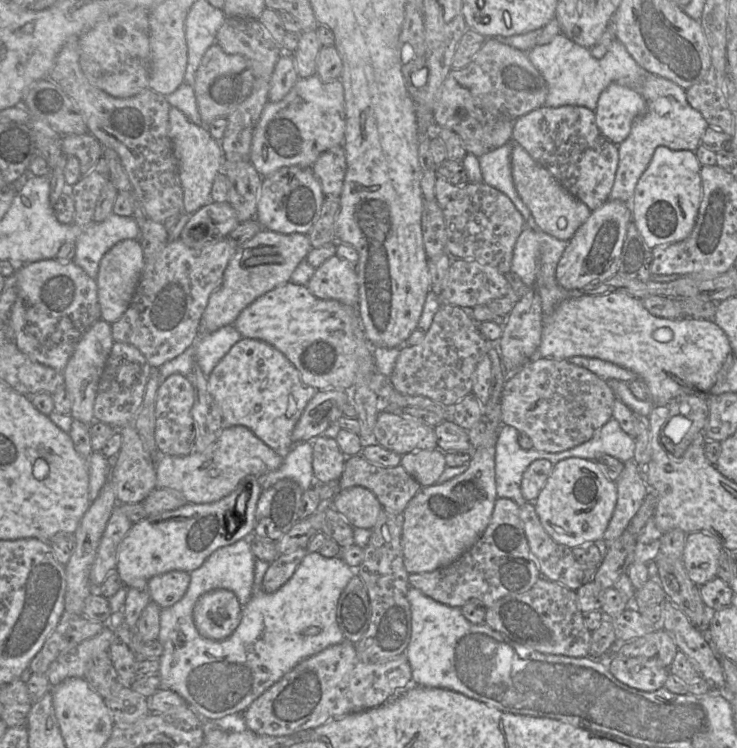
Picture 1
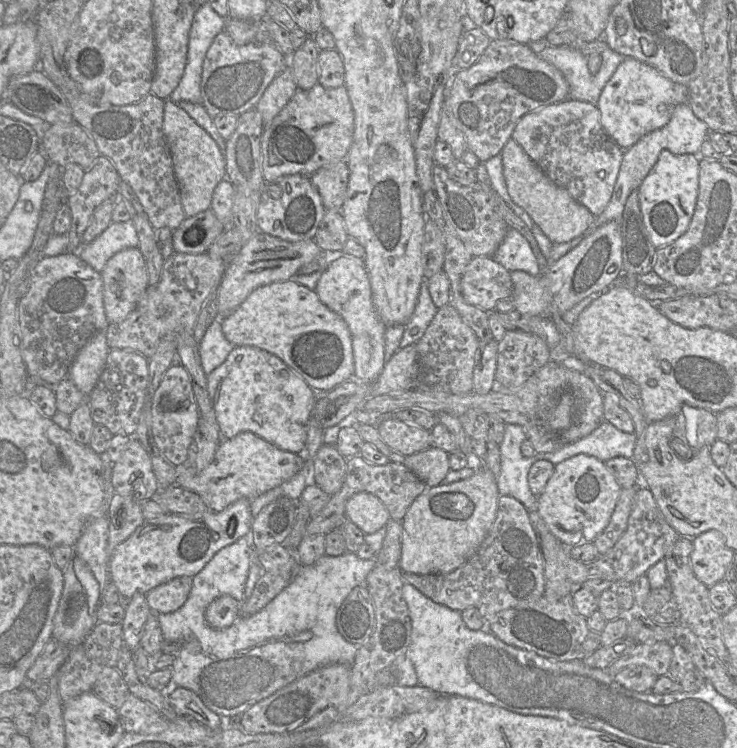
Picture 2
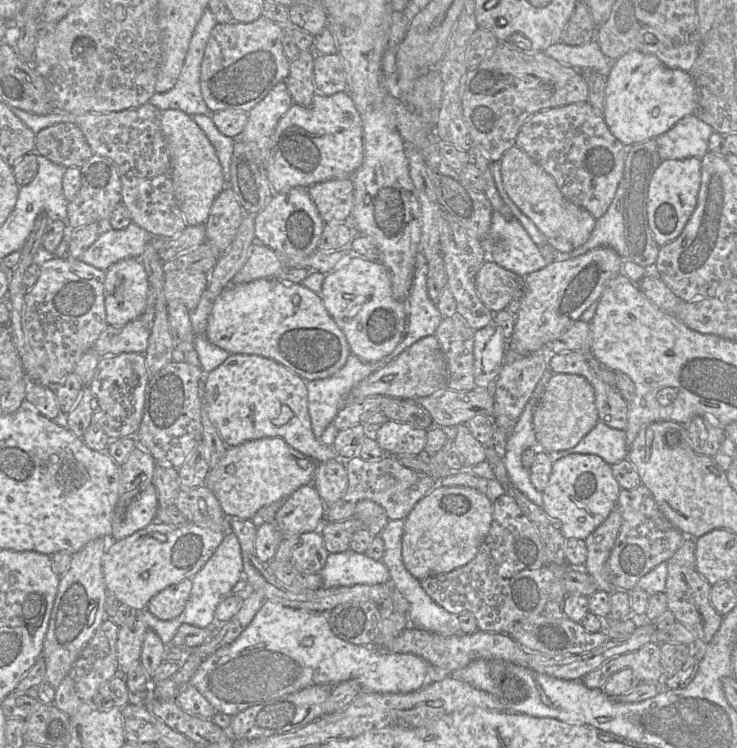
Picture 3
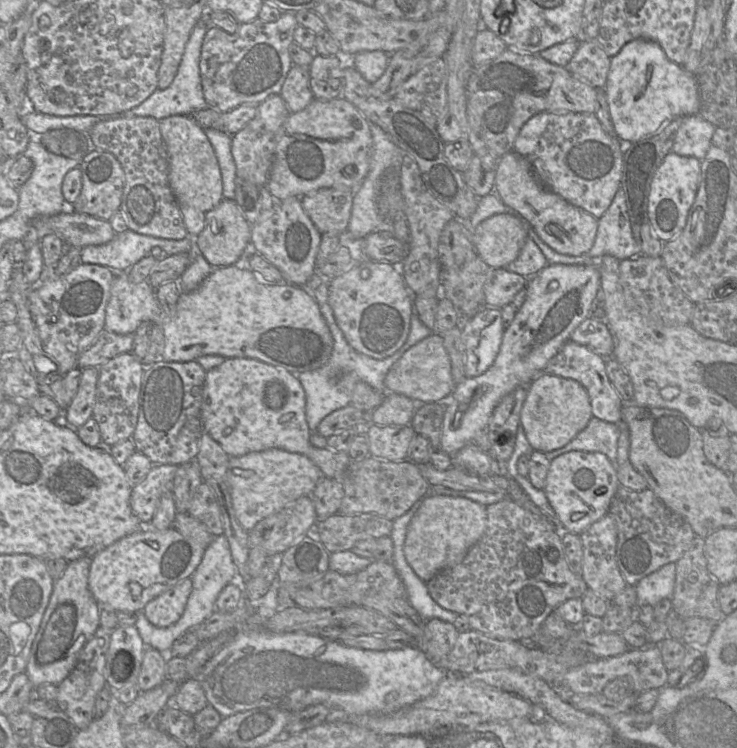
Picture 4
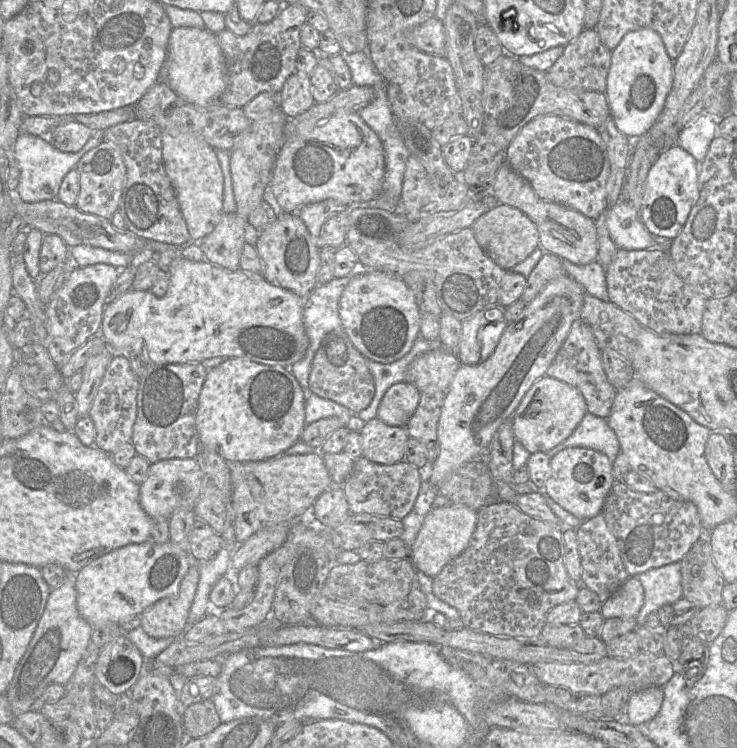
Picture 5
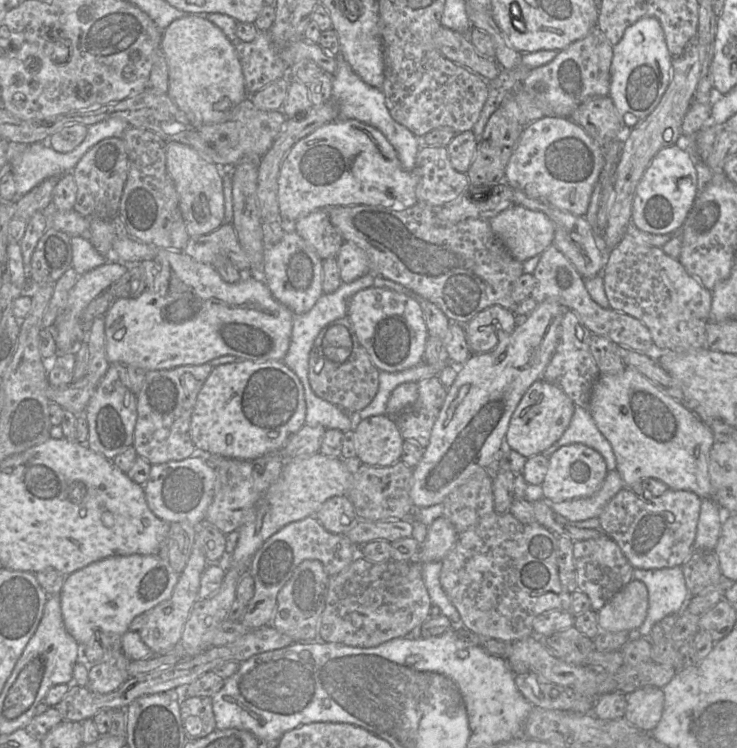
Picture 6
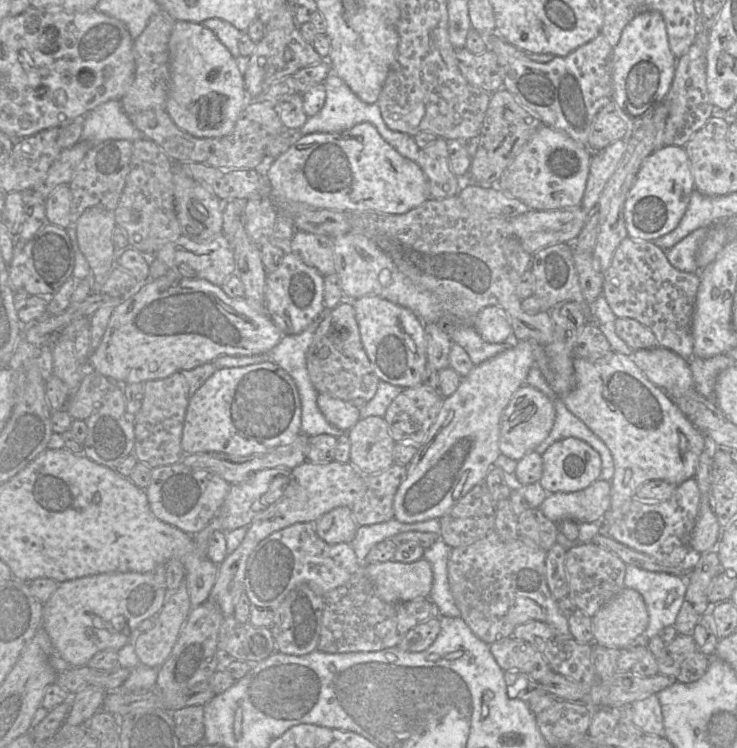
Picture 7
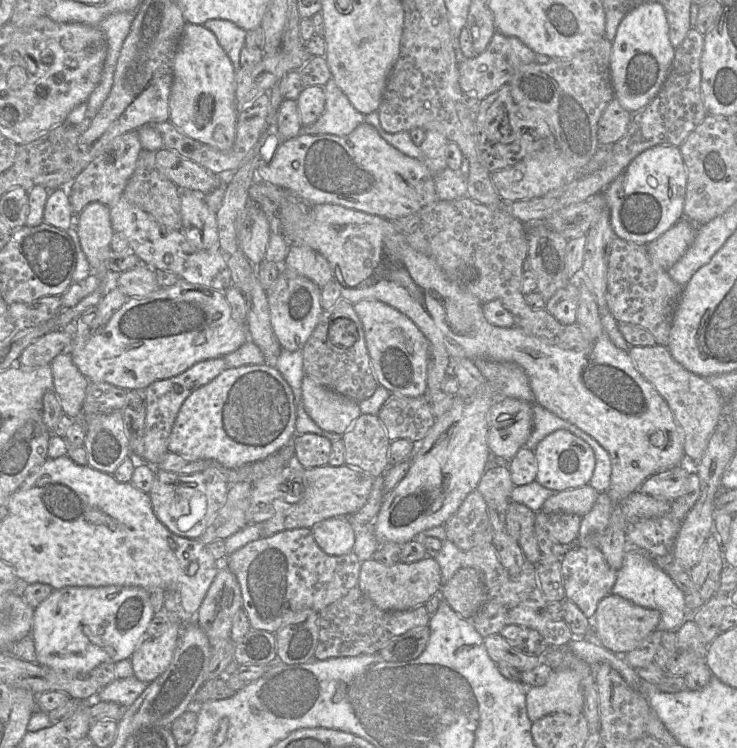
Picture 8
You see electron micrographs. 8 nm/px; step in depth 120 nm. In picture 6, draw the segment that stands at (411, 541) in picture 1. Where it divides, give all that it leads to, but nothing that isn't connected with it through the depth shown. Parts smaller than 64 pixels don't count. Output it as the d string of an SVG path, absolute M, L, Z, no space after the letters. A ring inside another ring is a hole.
M444 516L437 518L427 527L416 560L421 564L442 561L457 539L458 533L451 522Z

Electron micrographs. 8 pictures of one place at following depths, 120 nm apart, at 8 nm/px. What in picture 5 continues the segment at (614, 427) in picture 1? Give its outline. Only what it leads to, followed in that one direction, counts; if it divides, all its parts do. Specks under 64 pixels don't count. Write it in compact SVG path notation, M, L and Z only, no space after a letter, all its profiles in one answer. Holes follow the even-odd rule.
M589 412L585 414L574 432L562 443L547 452L549 459L570 447L587 448L605 454L614 463L620 453L620 445L615 432L607 420Z

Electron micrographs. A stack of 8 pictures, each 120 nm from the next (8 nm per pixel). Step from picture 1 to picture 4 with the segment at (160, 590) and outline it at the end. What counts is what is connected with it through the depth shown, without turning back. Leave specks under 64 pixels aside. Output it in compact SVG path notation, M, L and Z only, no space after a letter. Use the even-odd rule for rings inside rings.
M191 578L180 581L148 602L143 609L144 615L156 627L174 625L182 617L192 589Z

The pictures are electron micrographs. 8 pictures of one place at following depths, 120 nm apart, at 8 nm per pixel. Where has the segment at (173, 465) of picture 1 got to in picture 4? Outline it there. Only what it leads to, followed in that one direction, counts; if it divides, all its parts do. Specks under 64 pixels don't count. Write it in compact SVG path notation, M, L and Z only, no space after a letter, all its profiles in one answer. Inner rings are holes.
M278 448L230 457L226 472L235 516L248 532L298 498L310 496L322 477L319 468L308 457Z

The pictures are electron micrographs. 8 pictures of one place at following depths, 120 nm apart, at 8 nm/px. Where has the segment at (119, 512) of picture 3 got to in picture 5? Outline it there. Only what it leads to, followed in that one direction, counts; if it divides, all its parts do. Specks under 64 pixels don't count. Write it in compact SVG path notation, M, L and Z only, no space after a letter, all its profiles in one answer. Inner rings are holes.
M171 458L150 464L147 478L140 484L140 504L152 519L169 518L178 508L194 511L204 478L195 458Z

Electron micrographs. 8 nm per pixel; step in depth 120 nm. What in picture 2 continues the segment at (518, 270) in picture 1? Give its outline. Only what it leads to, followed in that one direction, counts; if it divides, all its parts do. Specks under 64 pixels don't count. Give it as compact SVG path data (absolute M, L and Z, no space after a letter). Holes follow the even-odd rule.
M508 229L493 258L510 272L521 270L533 276L540 275L537 259L528 240L516 229Z

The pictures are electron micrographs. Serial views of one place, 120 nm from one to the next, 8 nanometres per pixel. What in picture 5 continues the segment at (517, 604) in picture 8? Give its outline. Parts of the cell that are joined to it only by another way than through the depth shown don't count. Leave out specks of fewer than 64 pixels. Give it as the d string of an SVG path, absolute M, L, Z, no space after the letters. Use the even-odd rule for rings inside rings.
M499 502L477 512L476 528L467 548L433 578L432 591L438 599L458 610L466 628L493 636L531 638L539 636L549 610L575 601L581 586L566 572L561 530L526 515L509 502Z

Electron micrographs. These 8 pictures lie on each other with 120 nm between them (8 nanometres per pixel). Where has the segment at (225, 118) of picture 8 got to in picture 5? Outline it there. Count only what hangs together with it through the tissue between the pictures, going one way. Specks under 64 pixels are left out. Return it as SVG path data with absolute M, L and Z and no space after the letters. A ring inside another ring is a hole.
M173 28L167 46L165 82L192 105L205 108L220 104L227 84L227 66L216 35L206 28Z

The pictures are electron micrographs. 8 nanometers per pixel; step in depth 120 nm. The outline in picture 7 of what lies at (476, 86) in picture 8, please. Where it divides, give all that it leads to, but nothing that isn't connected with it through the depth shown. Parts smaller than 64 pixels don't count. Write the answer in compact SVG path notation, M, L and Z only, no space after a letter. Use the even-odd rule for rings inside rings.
M464 47L455 49L455 57L462 75L470 84L489 93L504 87L502 67L491 49L473 54Z

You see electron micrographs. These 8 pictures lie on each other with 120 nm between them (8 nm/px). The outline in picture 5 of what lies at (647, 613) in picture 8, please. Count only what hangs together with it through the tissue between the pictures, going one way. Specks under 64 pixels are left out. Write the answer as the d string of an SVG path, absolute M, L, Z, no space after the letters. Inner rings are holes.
M629 577L600 608L603 618L636 618L644 604L644 589L637 577Z

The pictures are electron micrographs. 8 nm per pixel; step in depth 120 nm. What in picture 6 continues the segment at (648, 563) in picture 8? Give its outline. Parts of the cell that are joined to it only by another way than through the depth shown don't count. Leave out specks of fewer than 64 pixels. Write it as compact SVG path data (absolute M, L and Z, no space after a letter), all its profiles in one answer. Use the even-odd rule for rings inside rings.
M682 567L634 569L632 579L643 582L648 592L647 615L635 635L649 639L654 624L667 615L678 615L689 599Z

